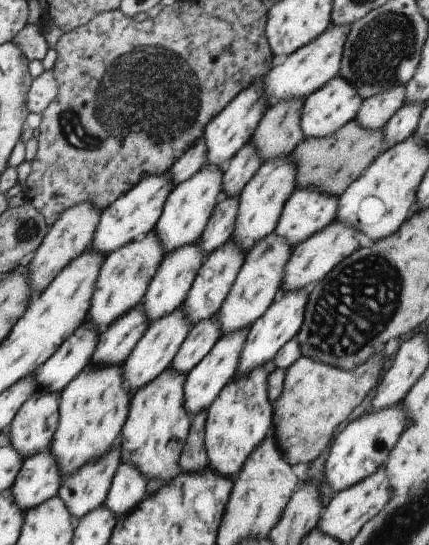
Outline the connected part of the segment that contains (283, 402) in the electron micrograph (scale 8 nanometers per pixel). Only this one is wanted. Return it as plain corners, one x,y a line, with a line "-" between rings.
373,354
367,362
355,370
341,370
324,362
300,355
284,370
284,381
279,398
273,404
272,420
277,424
275,434
279,450
289,464
311,462
327,446
333,430
345,422
351,410
357,406
367,392
377,386
381,370
387,361
383,354

